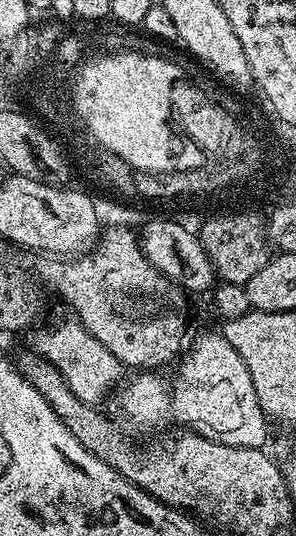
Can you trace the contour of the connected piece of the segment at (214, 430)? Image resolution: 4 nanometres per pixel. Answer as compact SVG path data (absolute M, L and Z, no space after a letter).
M215 331L215 333L203 333L201 334L191 345L186 348L184 355L182 356L183 363L180 365L177 375L171 383L171 411L175 413L176 417L182 422L182 426L185 426L188 430L197 432L199 436L205 437L207 440L223 445L229 445L233 448L257 448L261 449L266 446L265 441L267 439L267 426L269 421L260 408L260 403L257 401L256 390L253 389L253 381L249 375L249 371L245 368L245 363L241 359L241 355L233 349L233 345L224 339L222 332Z

